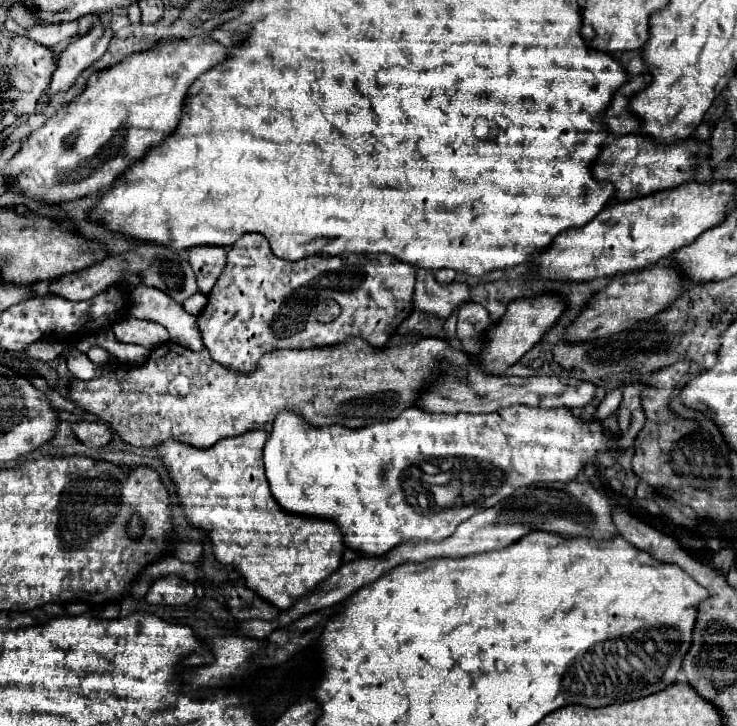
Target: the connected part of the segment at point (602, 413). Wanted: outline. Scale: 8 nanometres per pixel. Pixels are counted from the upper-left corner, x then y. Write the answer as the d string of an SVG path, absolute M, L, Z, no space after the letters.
M621 388L609 390L609 392L605 394L605 398L603 398L603 402L597 406L595 418L597 418L599 422L603 422L607 416L611 416L611 414L617 410L619 402L621 402Z

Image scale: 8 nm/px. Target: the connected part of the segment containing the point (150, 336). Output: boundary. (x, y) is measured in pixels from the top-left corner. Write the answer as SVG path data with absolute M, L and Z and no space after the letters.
M133 316L121 318L113 324L113 332L119 342L125 344L139 344L147 350L153 350L153 346L159 346L161 342L167 342L167 330L159 324L153 324L149 320L139 320Z

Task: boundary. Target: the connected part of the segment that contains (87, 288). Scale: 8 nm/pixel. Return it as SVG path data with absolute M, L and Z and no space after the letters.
M139 246L137 250L129 250L123 256L105 258L105 260L101 260L101 262L97 262L97 264L93 264L93 266L89 266L77 274L61 276L59 280L51 282L49 294L57 294L57 296L71 300L71 302L81 302L81 300L89 300L89 298L105 292L107 286L111 286L119 280L125 280L131 274L137 274L145 286L153 286L153 288L163 290L175 302L185 302L189 296L193 296L197 292L195 274L183 256L171 252L165 246Z

